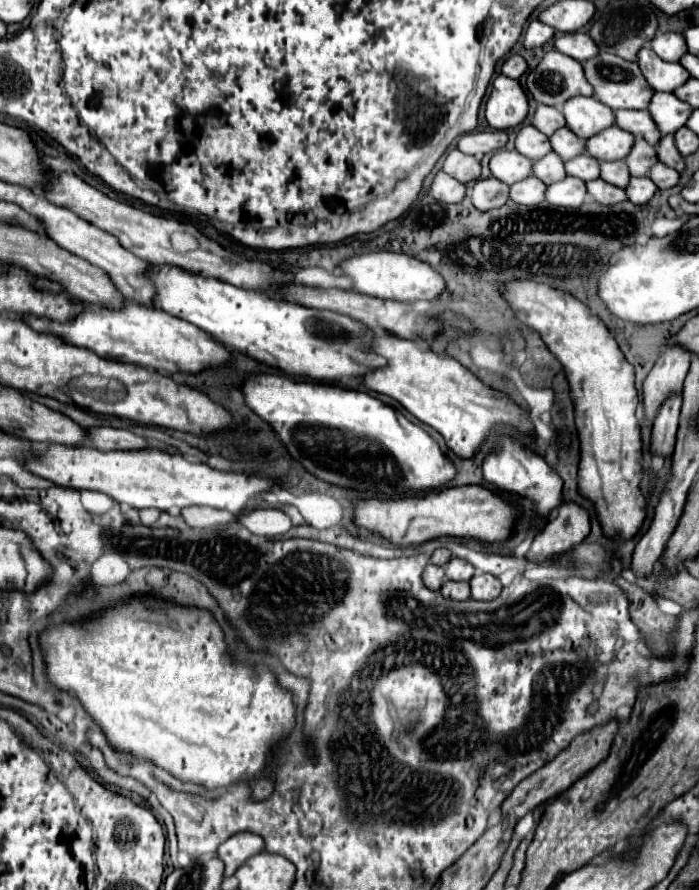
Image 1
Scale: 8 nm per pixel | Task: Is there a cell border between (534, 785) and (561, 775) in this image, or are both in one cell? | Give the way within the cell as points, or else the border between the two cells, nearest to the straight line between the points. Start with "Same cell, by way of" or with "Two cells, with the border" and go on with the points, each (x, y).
Same cell, by way of (544, 772)

